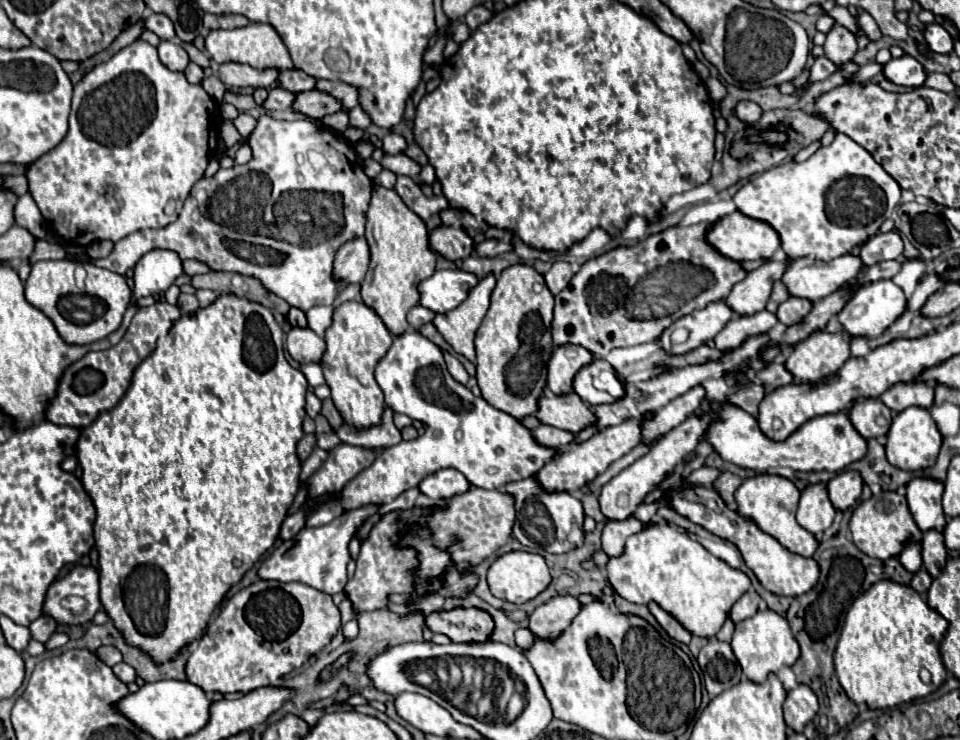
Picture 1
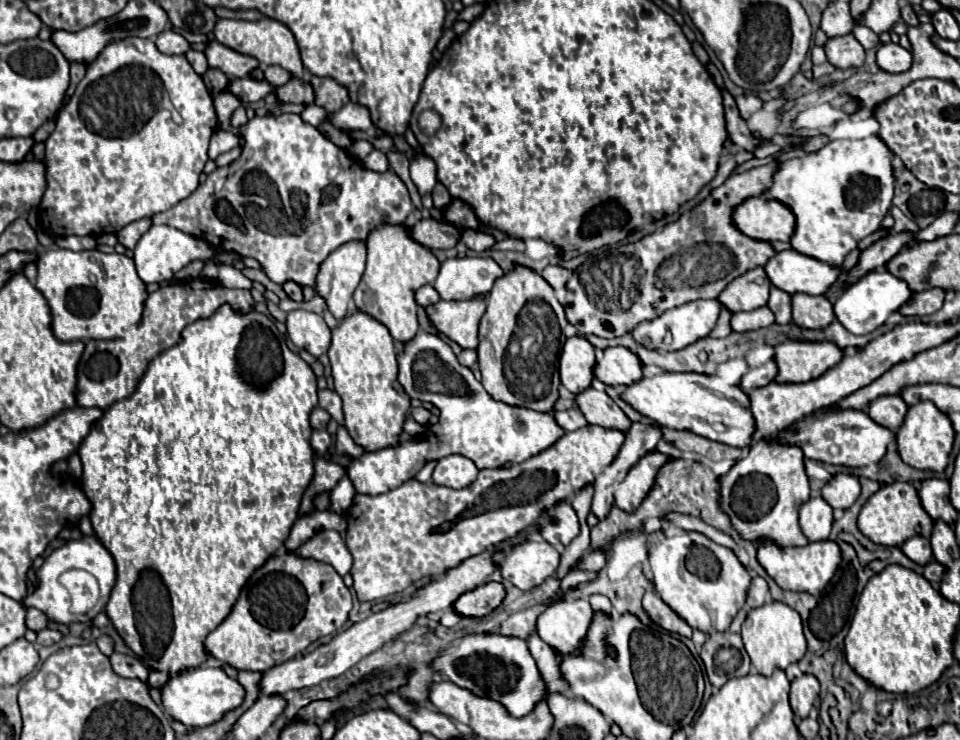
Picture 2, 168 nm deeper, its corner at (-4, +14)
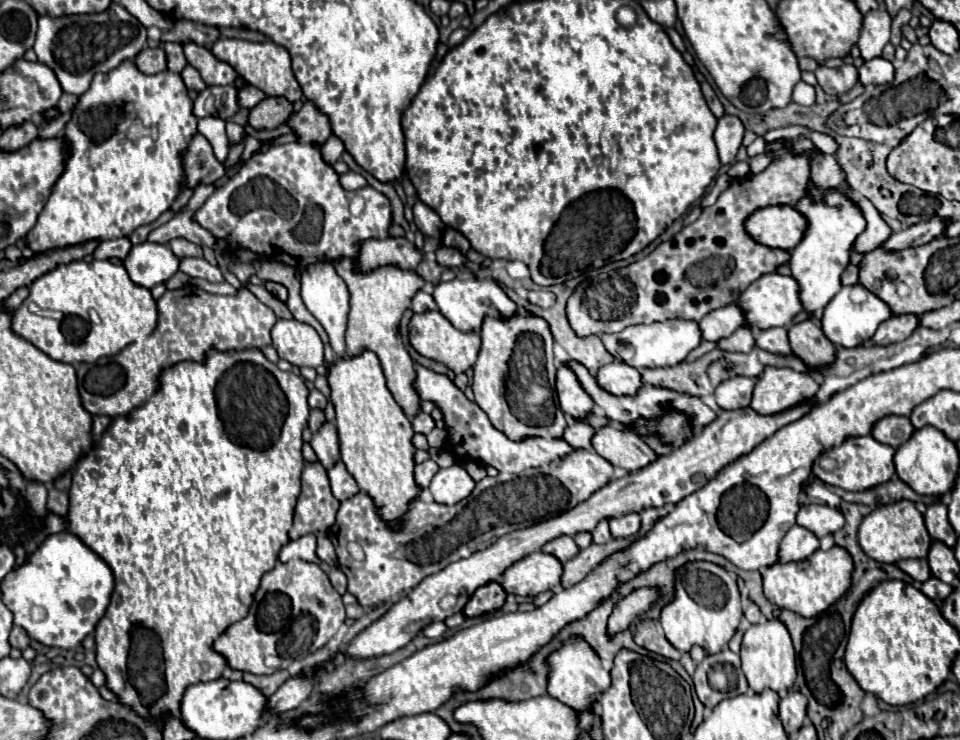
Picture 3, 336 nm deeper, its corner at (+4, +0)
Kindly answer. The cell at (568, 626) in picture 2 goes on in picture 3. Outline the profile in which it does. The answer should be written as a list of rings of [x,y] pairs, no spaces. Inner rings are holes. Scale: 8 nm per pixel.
[[[568,636],[562,646],[546,658],[546,666],[548,694],[576,710],[588,710],[588,704],[610,686],[610,674],[602,668],[596,652],[592,652],[592,648],[588,648],[588,644],[580,640],[580,636]]]

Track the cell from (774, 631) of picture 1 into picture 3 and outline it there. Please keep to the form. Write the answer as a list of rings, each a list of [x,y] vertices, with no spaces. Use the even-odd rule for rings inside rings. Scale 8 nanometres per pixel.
[[[780,620],[752,624],[744,632],[740,656],[742,656],[742,672],[746,674],[748,686],[754,692],[762,692],[764,688],[772,688],[778,692],[778,690],[786,690],[794,686],[794,680],[797,677],[797,654],[794,654],[788,628],[784,628]]]

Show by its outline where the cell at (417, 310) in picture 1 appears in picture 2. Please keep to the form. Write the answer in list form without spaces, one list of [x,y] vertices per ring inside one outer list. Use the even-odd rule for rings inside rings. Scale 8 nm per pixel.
[[[426,284],[426,286],[422,286],[422,288],[416,290],[416,302],[420,306],[430,306],[430,304],[436,304],[438,300],[440,300],[440,296],[434,290],[434,286],[430,286],[430,284]]]

